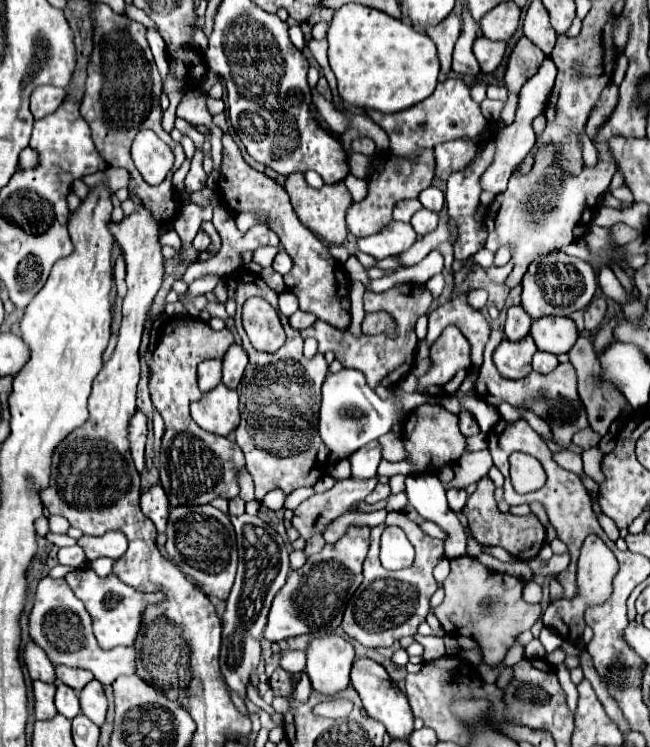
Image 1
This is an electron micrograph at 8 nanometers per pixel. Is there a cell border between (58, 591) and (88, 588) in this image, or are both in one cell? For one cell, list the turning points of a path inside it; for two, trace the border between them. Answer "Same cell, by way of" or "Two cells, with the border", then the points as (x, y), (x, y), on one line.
Two cells, with the border (64, 578), (70, 589), (74, 592), (74, 595), (84, 602), (86, 611), (90, 614), (93, 632), (98, 642)

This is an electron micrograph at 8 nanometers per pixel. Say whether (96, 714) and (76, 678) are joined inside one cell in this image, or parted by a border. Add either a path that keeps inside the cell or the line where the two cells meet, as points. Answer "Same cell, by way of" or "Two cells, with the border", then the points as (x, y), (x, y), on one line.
Two cells, with the border (78, 694), (80, 694), (80, 691), (82, 691), (82, 689), (84, 689), (84, 687), (90, 681), (92, 681), (92, 679), (95, 678)

